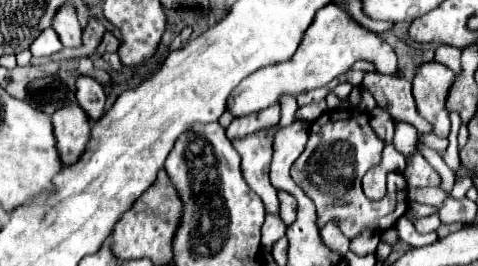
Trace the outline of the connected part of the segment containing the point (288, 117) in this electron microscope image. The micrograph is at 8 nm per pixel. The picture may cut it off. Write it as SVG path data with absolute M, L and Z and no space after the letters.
M280 97L280 103L282 103L282 121L280 121L280 127L288 127L288 125L294 123L294 113L298 109L296 97Z

